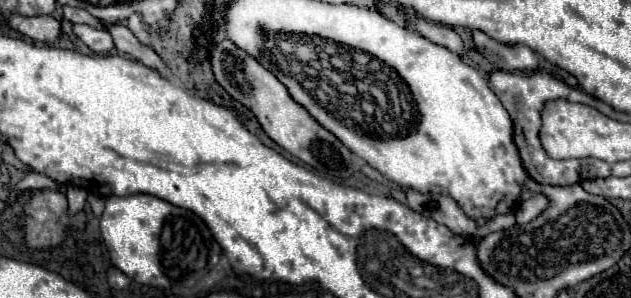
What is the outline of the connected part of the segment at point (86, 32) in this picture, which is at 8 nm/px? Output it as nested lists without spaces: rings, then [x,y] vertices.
[[[76,24],[76,26],[74,26],[74,32],[76,32],[76,36],[78,36],[80,40],[84,40],[84,44],[90,46],[94,52],[110,52],[110,50],[114,48],[114,42],[112,42],[110,34],[104,32],[104,30],[94,30],[94,28],[86,26],[86,24],[80,24],[80,26]]]

